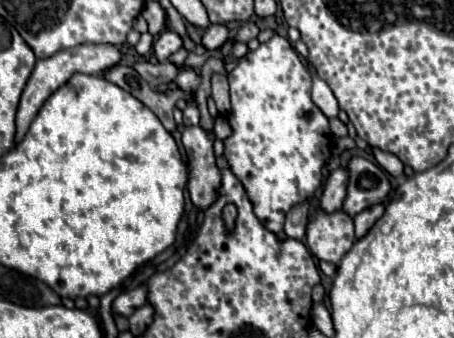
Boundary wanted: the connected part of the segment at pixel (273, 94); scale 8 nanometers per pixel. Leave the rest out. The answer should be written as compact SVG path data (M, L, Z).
M278 34L260 44L254 52L248 52L244 58L240 58L238 66L228 74L228 82L232 98L228 122L232 134L224 140L224 158L228 160L234 176L242 182L254 206L254 214L258 216L262 226L274 234L282 232L286 212L296 204L310 202L314 198L314 192L322 184L322 166L330 158L332 150L328 118L310 98L310 72L298 58L298 52L292 48L292 44Z

